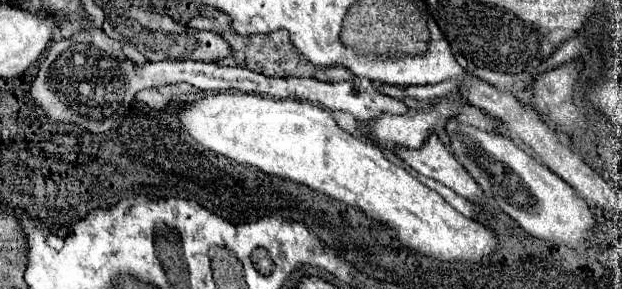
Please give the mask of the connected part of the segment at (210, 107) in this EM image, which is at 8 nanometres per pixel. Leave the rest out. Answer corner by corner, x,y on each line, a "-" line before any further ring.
214,93
196,101
174,101
174,117
182,129
206,149
234,159
240,165
252,165
260,171
282,177
294,183
300,183
316,193
324,193
336,201
342,201
348,207
360,209
372,221
392,229
396,239
412,253
420,253
434,261
482,261
498,249
498,239
494,231
482,227
480,223
466,219
454,207
450,207
436,191
422,185
406,169
390,163
382,151
372,145
356,139
348,131
342,131
332,113
310,105
306,101
294,99
270,99
254,93

